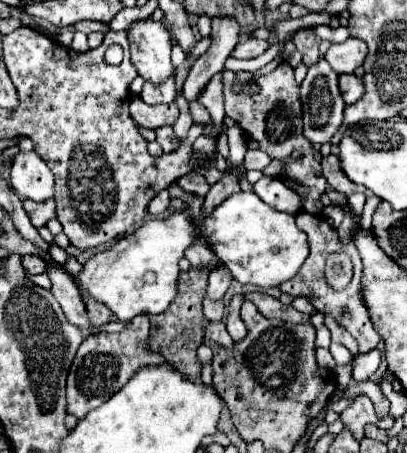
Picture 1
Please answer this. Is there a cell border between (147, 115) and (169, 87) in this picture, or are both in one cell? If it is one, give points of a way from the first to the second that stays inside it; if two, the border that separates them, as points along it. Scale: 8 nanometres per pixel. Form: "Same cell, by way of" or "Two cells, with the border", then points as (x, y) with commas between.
Two cells, with the border (139, 96), (146, 104), (149, 104), (150, 106), (168, 105), (172, 104), (172, 102), (175, 102)

